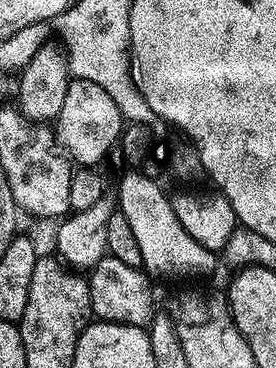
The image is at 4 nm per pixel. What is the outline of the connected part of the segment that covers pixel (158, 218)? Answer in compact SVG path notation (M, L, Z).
M143 172L127 173L131 174L125 175L119 186L117 208L123 213L125 220L129 220L129 224L133 227L133 236L137 239L137 248L141 248L142 269L152 275L164 274L167 278L187 278L190 274L213 273L215 270L215 258L217 262L216 251L206 250L197 240L193 240L193 236L189 236L189 232L185 232L181 220L177 220L177 212L173 212L169 194L166 194L153 179L139 174Z

